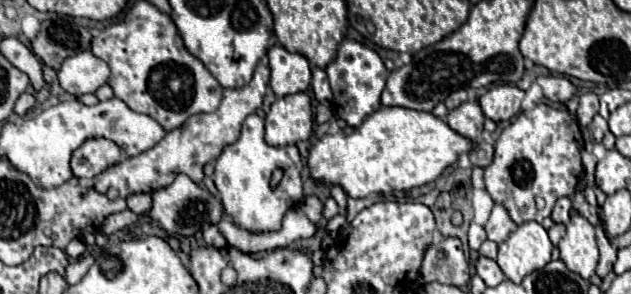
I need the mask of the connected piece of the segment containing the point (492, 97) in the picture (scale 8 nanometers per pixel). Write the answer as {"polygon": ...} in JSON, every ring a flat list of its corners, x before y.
{"polygon":[[502,84,488,90,484,96,478,98,478,104,484,110,484,116,494,122,510,120,520,112,520,102,524,98,524,90,514,84]]}

